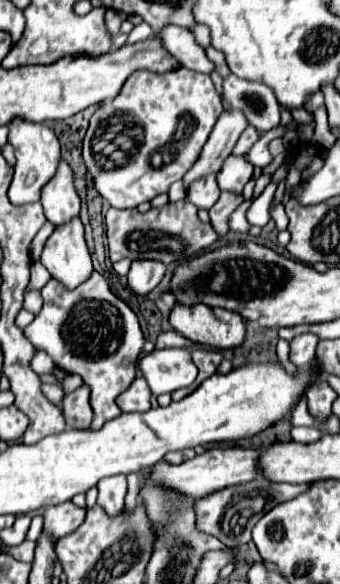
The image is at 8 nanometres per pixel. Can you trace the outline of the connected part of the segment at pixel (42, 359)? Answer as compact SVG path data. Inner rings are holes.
M36 351L36 355L32 357L32 363L30 363L32 371L36 371L38 375L42 373L50 373L54 369L54 363L52 359L46 355L46 351Z

